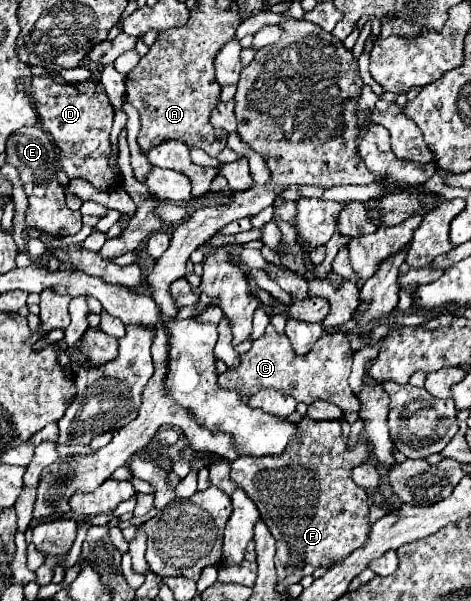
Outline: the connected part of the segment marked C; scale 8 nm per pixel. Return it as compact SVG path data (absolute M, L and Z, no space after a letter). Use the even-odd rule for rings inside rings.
M271 325L265 329L265 335L253 341L253 347L241 355L241 365L233 371L225 371L219 375L221 389L233 389L241 393L241 397L251 397L261 389L275 389L285 395L293 395L299 403L313 403L315 399L327 399L333 401L343 413L359 411L359 403L347 383L347 377L351 373L351 361L353 351L349 345L349 339L345 333L333 333L333 335L321 335L319 341L313 345L313 349L299 357L293 353L291 343L285 335L279 335Z

